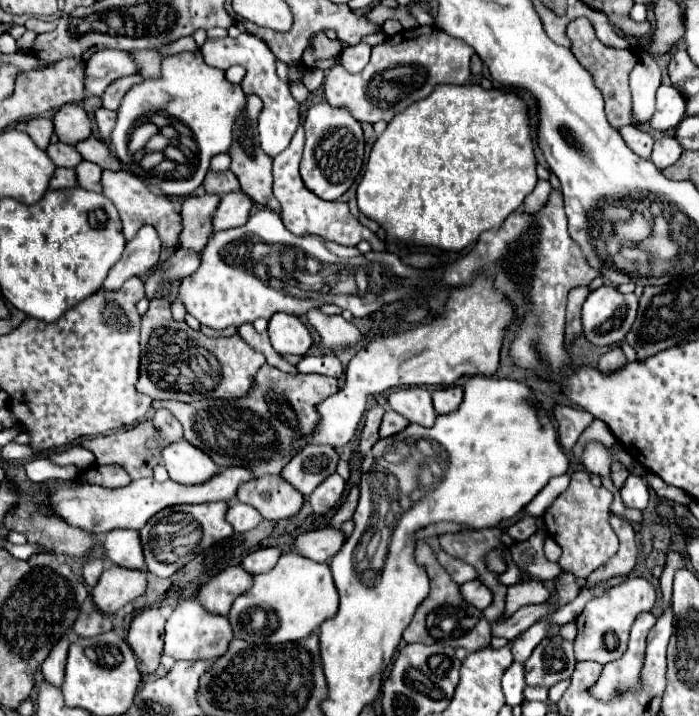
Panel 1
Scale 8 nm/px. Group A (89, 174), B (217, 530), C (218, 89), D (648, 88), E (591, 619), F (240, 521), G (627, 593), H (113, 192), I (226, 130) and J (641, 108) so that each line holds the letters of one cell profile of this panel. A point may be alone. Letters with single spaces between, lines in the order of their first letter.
A
B
C I
D J
E G
F
H

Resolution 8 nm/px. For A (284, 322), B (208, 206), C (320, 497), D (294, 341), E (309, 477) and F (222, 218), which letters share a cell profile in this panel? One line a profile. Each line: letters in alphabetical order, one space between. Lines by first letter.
A D
B
C
E
F

